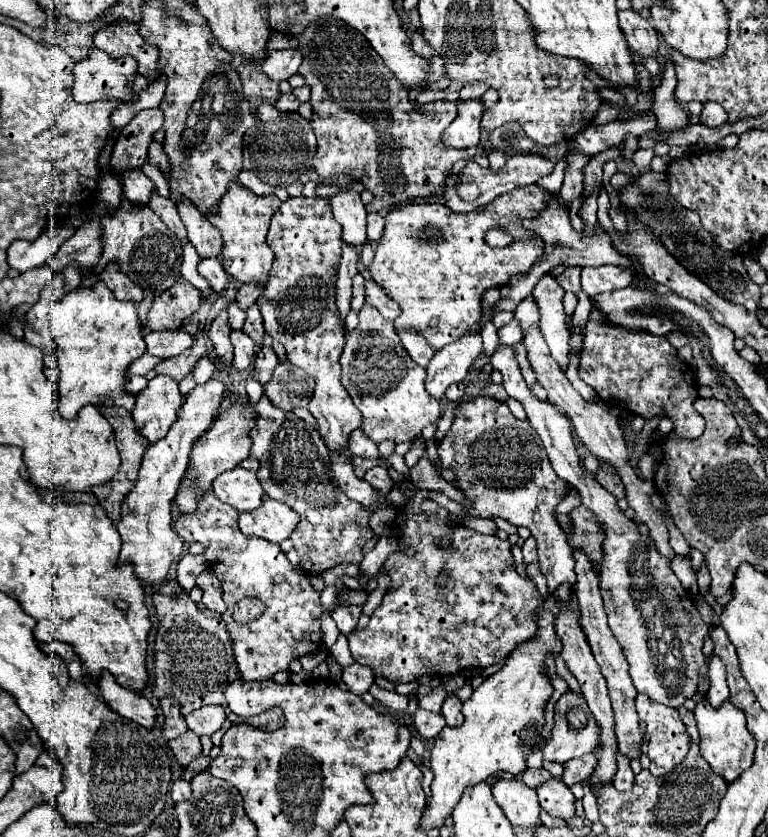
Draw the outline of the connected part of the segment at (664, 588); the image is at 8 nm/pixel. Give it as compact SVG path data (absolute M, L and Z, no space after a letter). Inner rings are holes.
M507 346L501 352L495 352L489 362L493 370L503 374L503 388L507 390L509 398L521 402L527 420L545 446L555 474L579 492L581 502L605 526L599 588L605 602L609 628L623 646L635 690L639 694L647 694L659 704L671 708L683 706L685 700L693 698L697 692L699 668L705 664L701 648L705 636L709 634L709 624L701 620L693 600L683 590L665 556L653 548L653 542L647 536L637 532L637 524L633 520L625 518L615 496L597 484L595 478L585 472L585 468L581 468L581 458L571 436L571 422L559 408L553 408L549 402L539 402L539 398L529 390L513 350Z

